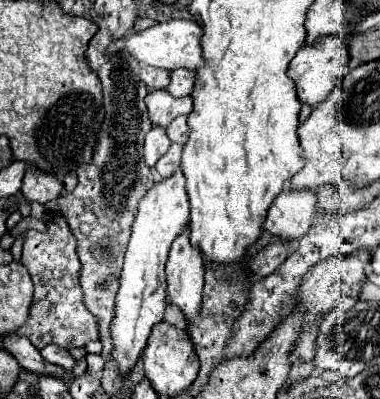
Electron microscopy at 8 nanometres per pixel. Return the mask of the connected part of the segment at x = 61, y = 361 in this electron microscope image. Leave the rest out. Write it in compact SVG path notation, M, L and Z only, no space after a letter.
M48 344L46 348L42 348L42 350L40 350L40 354L42 354L42 358L44 358L46 362L50 362L50 364L54 364L54 366L64 368L64 372L66 372L66 374L72 374L72 368L74 368L76 360L70 356L70 352L68 352L68 350L64 350L64 348L56 346L56 344Z

